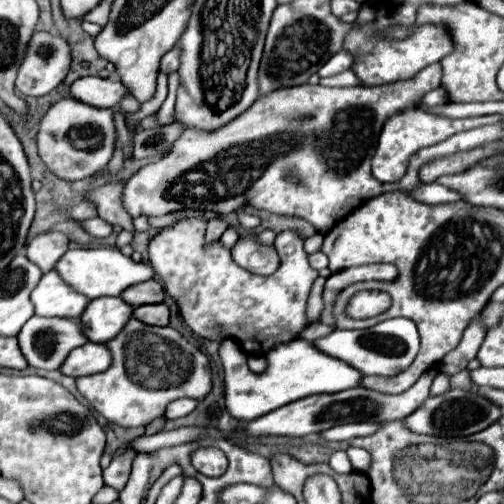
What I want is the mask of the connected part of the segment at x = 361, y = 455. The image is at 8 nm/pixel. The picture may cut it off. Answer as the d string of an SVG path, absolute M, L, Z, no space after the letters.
M348 447L346 453L348 453L350 461L352 461L352 469L354 469L356 473L366 475L368 469L370 469L370 463L372 463L370 453L368 453L366 449L356 449L356 447Z

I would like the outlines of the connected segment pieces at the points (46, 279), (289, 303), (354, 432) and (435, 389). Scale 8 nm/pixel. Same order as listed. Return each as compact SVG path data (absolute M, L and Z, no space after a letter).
M58 271L44 273L38 287L32 291L36 315L64 315L76 319L84 313L88 301L90 299L72 289Z
M198 217L182 219L158 231L148 243L150 265L162 277L164 289L178 305L184 323L202 339L222 341L224 337L232 337L242 345L246 353L260 353L262 347L270 349L278 343L288 343L288 341L298 339L300 333L310 325L306 317L306 301L310 295L310 287L314 279L318 277L318 271L312 269L308 263L308 253L304 251L304 239L296 231L288 231L288 229L280 231L276 235L280 267L272 275L260 277L238 267L232 261L230 249L224 247L220 241L214 241L208 245L204 239L206 225L208 225L206 219L198 219Z
M346 423L346 425L336 425L328 431L324 431L322 437L328 439L328 441L350 441L354 437L370 435L376 429L378 429L376 423Z
M438 373L438 375L434 377L434 381L432 381L430 393L432 393L432 395L440 395L442 391L448 391L448 387L450 387L450 377L448 377L446 373Z

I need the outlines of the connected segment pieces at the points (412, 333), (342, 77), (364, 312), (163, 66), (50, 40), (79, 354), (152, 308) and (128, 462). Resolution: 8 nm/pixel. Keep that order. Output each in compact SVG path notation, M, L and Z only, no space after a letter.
M404 317L388 319L388 321L382 321L370 329L362 329L362 331L336 329L328 337L314 341L314 345L320 351L346 361L348 365L356 367L362 375L378 375L378 377L394 377L400 371L408 369L412 365L412 359L418 353L418 343L420 343L420 339L418 339L416 325Z
M344 71L344 73L340 73L340 75L320 79L320 85L324 85L324 87L354 87L354 85L362 85L362 83L360 83L360 79L354 75L354 71Z
M360 291L356 297L352 297L352 303L348 305L348 315L354 319L368 319L384 313L392 305L392 299L388 293L378 291Z
M174 47L170 49L164 57L162 57L162 63L160 63L160 71L164 71L166 75L172 73L172 71L178 71L180 67L180 47Z
M44 31L34 33L28 55L18 71L18 91L26 97L40 97L60 85L70 67L68 43Z
M86 343L84 347L78 347L68 355L68 363L60 367L64 375L70 377L82 377L82 375L94 375L100 371L106 371L112 363L112 355L106 347L106 343Z
M160 303L160 305L144 305L144 307L136 307L134 317L140 319L142 323L148 323L148 325L168 325L170 309L164 303Z
M128 449L124 455L118 455L112 459L112 463L102 471L104 483L122 491L124 483L128 481L130 475L130 467L132 467L132 455L136 455L134 449Z

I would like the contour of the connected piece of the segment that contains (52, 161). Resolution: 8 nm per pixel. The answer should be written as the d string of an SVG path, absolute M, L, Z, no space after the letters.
M74 97L54 103L40 121L38 153L48 169L66 181L76 181L106 169L116 149L116 125L114 109L90 107Z

